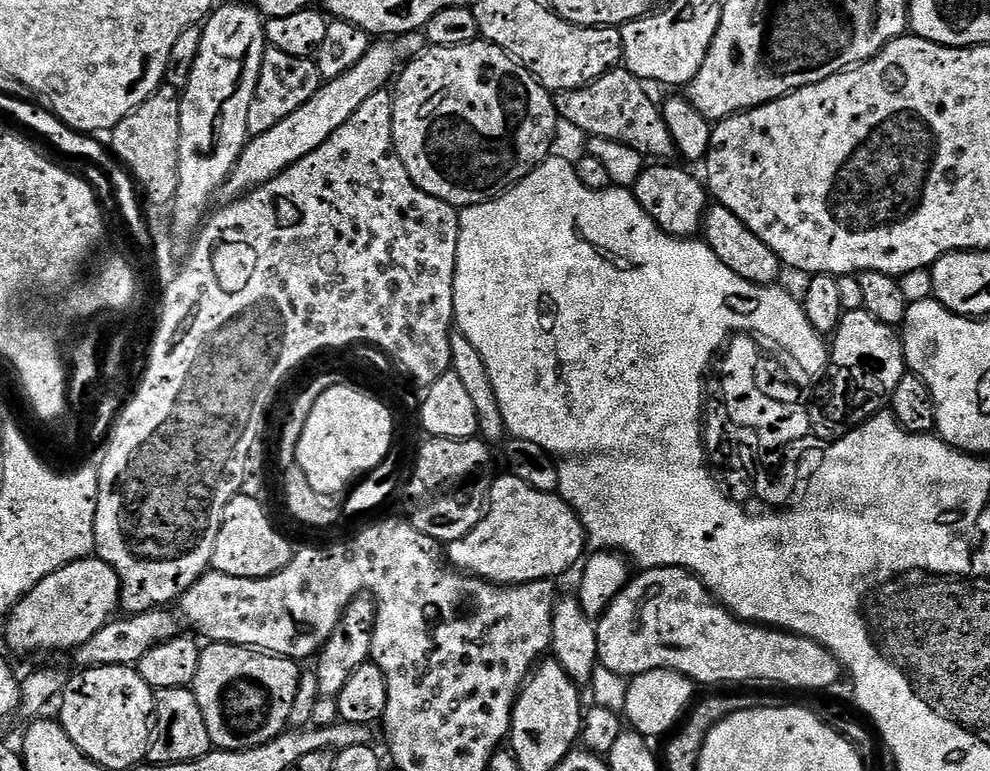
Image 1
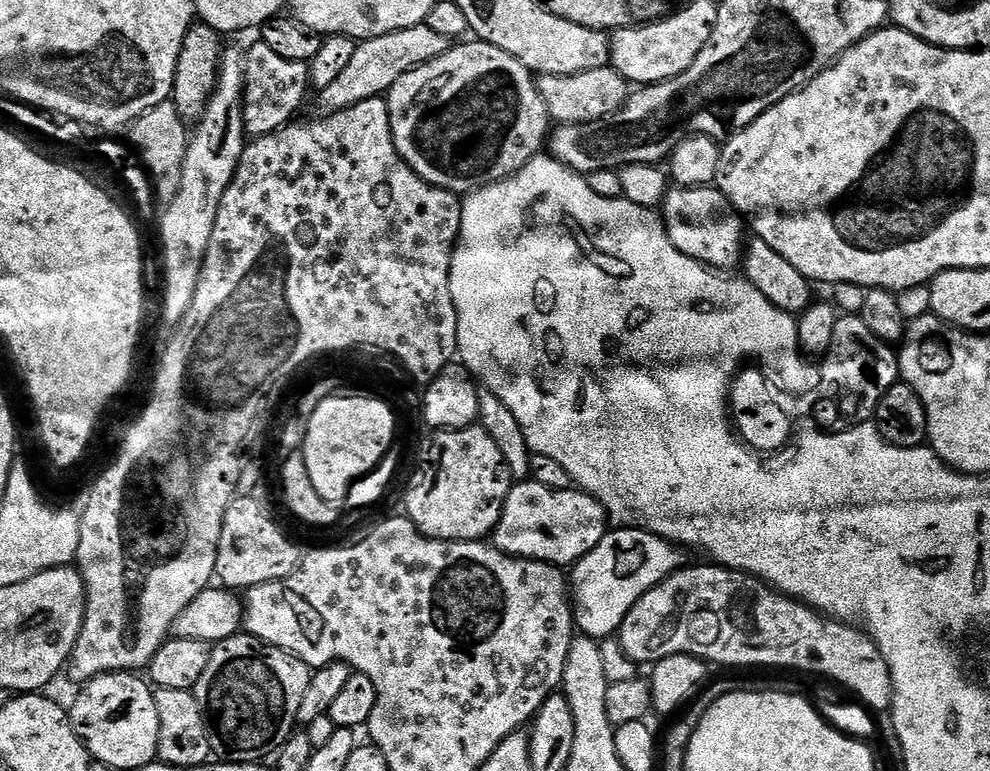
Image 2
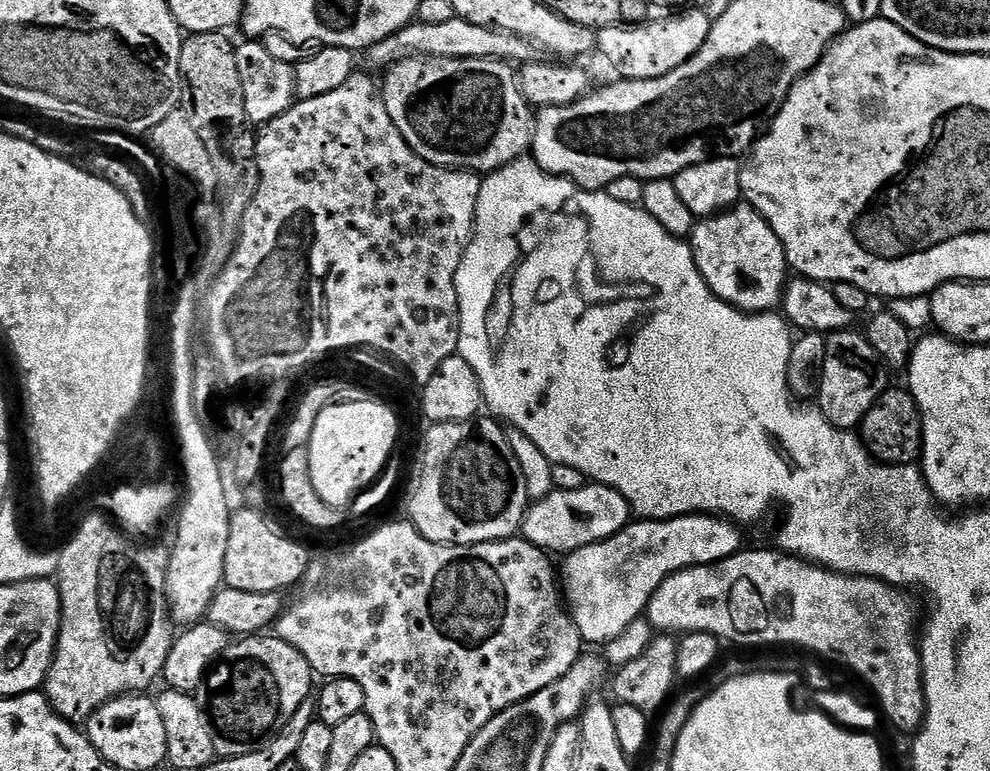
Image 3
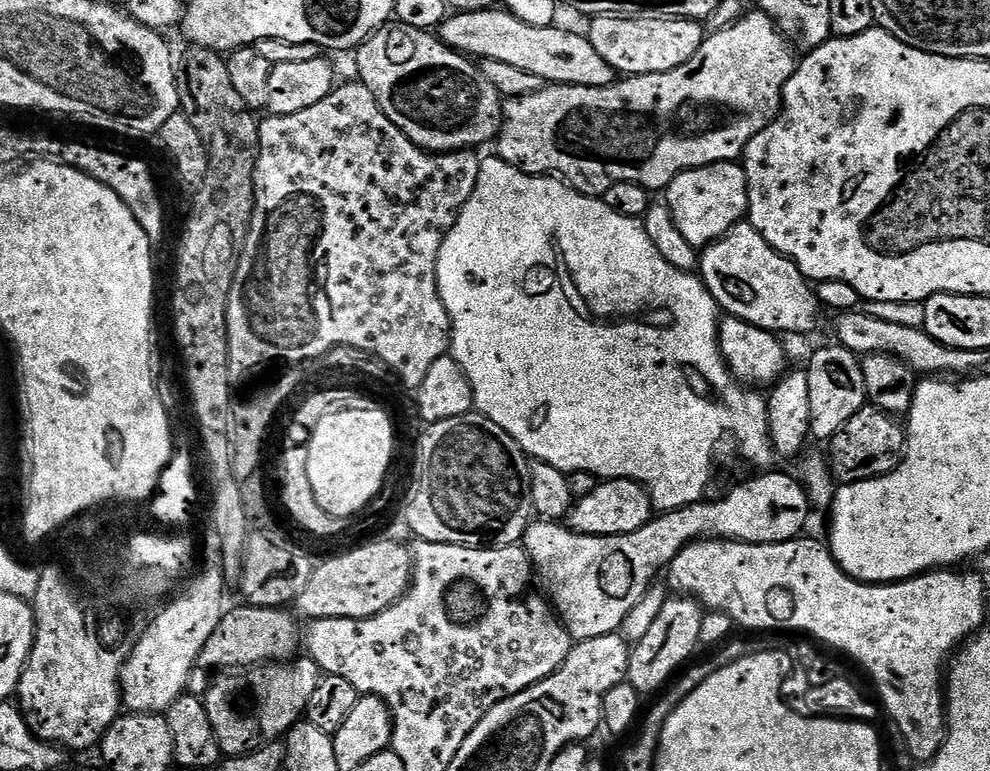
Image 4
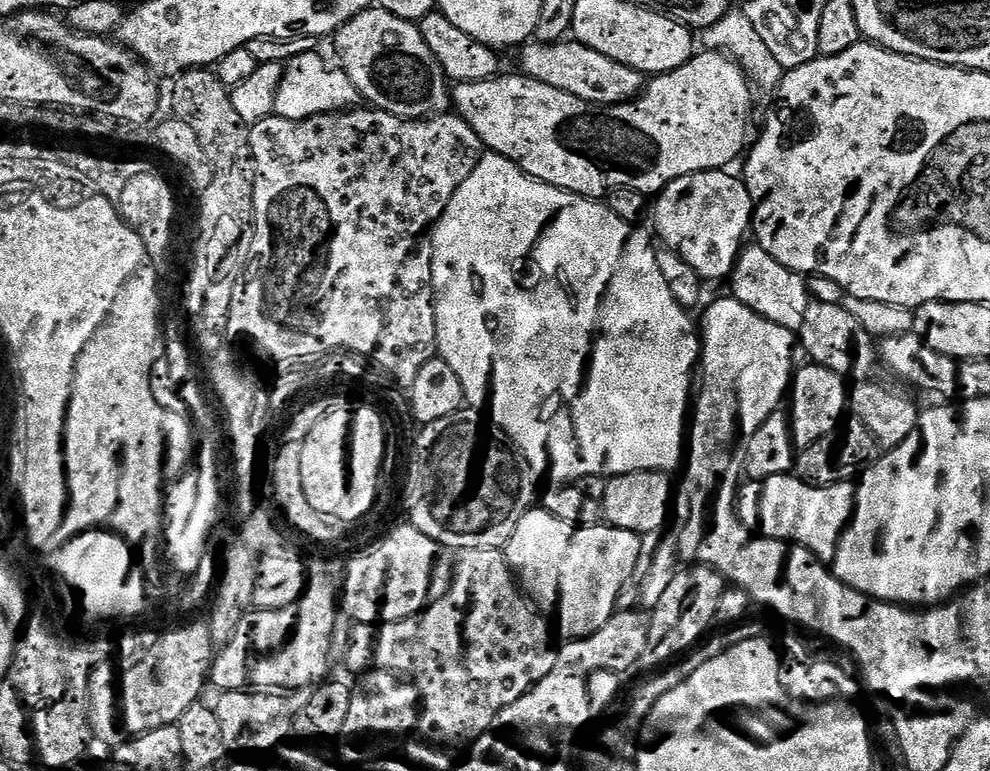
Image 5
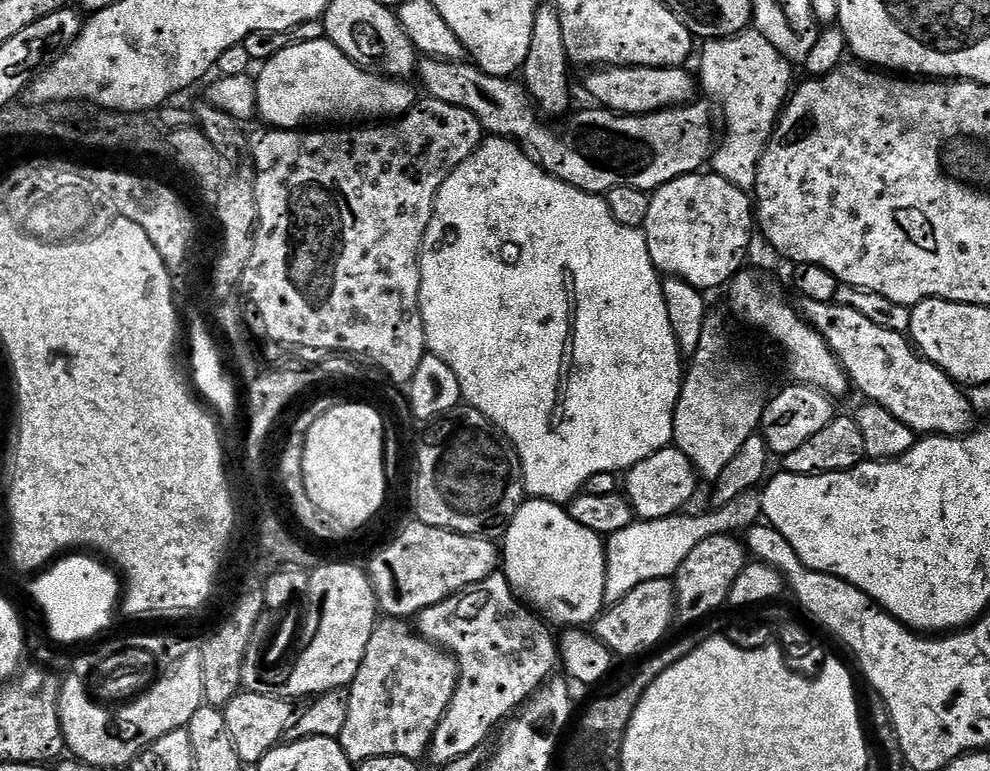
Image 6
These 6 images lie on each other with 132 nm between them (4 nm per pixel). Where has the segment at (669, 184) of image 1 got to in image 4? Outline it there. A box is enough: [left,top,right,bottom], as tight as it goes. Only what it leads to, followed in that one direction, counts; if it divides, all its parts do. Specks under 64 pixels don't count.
[698,222,822,334]

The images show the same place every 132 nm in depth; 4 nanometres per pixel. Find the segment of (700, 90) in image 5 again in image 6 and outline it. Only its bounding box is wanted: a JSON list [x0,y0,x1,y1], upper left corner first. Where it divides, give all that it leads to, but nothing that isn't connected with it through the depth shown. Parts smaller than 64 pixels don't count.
[419,58,714,194]

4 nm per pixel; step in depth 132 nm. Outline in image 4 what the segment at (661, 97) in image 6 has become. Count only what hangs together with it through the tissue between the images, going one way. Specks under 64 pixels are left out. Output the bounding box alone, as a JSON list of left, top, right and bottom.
[438,6,613,88]

